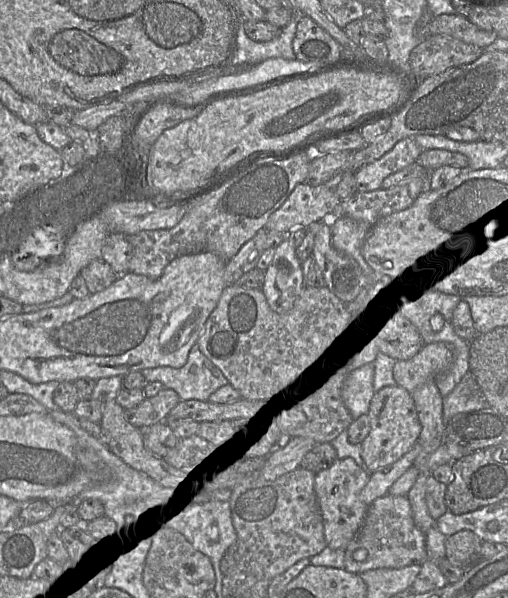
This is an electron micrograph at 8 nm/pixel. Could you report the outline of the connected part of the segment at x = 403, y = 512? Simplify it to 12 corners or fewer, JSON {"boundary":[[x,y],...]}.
{"boundary":[[407,496],[374,500],[345,550],[360,574],[428,559]]}

